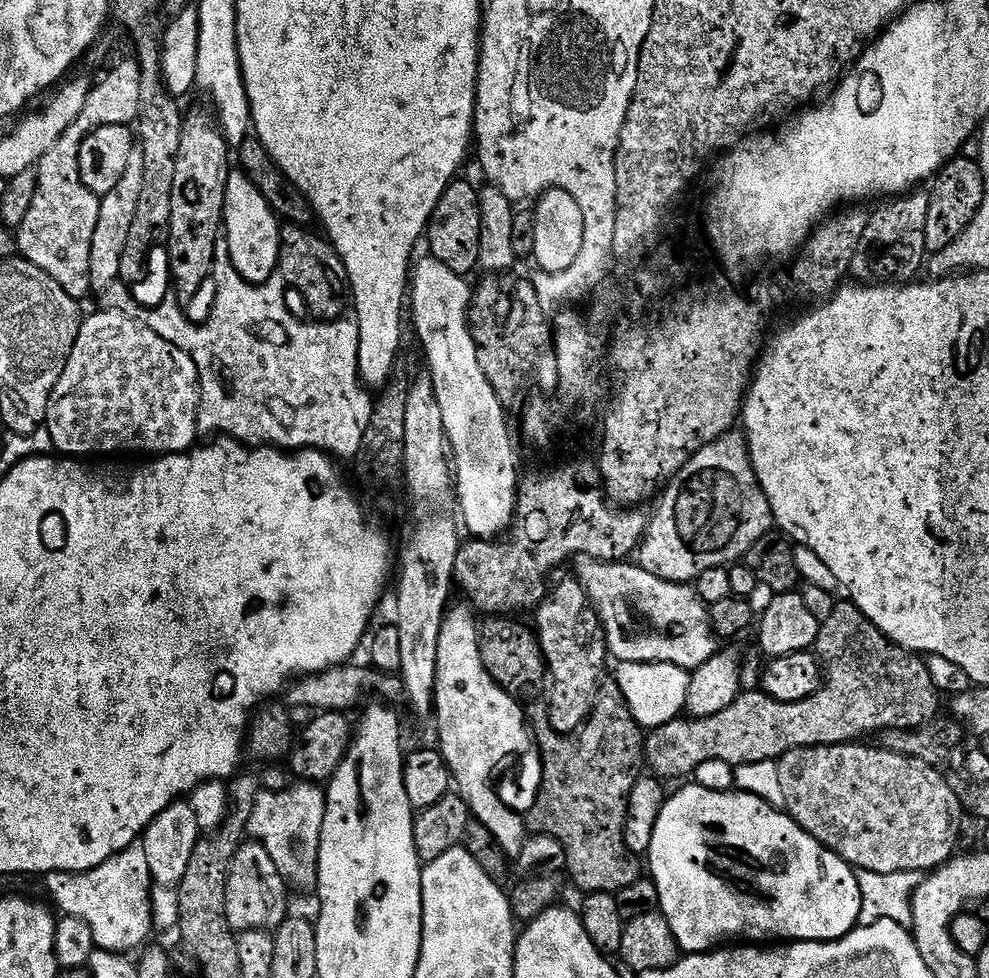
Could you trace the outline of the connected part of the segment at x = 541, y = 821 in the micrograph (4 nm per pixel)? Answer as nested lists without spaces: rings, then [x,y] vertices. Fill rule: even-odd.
[[[608,678],[601,683],[596,693],[596,701],[592,703],[592,713],[588,716],[588,719],[584,721],[584,725],[581,728],[576,729],[576,731],[570,732],[569,735],[572,737],[572,740],[560,740],[560,736],[553,736],[552,732],[548,732],[548,728],[540,728],[540,737],[534,740],[535,747],[538,749],[541,758],[542,780],[536,805],[526,816],[527,831],[537,836],[558,838],[558,842],[562,842],[562,846],[566,850],[566,872],[567,874],[569,873],[572,875],[572,880],[581,888],[581,893],[610,892],[613,894],[621,894],[620,892],[626,891],[631,884],[639,882],[640,868],[642,872],[641,861],[633,858],[626,846],[624,827],[626,826],[626,814],[628,813],[628,803],[630,802],[630,790],[634,790],[634,782],[639,780],[642,773],[645,771],[646,732],[634,718],[634,714],[626,702],[626,698],[622,694],[618,682],[614,678]]]

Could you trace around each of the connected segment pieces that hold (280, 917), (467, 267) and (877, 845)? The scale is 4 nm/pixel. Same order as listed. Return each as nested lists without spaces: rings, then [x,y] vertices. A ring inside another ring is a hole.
[[[244,842],[232,858],[226,882],[226,916],[233,932],[275,930],[289,917],[290,889],[270,854],[257,842]]]
[[[457,178],[448,185],[442,198],[436,203],[432,219],[426,229],[426,244],[430,247],[430,255],[438,262],[450,266],[450,270],[461,274],[477,271],[480,259],[478,246],[482,238],[482,218],[480,217],[480,193],[477,186],[468,180]]]
[[[855,742],[840,745],[814,745],[811,748],[790,749],[784,756],[779,757],[777,763],[778,777],[782,784],[783,807],[788,815],[794,818],[794,822],[798,822],[798,826],[802,826],[802,830],[806,830],[806,834],[818,838],[818,842],[822,842],[822,846],[826,846],[831,852],[841,856],[845,862],[860,872],[873,872],[874,874],[918,872],[924,874],[929,870],[939,868],[941,864],[947,864],[957,851],[956,843],[960,840],[960,827],[964,824],[964,815],[966,816],[961,793],[959,791],[956,793],[948,785],[947,778],[943,776],[945,773],[932,764],[922,762],[918,758],[888,752],[879,746],[867,748],[866,744]]]

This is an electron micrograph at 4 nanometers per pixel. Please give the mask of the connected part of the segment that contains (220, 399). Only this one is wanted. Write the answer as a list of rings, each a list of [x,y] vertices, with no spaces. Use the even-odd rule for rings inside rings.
[[[273,278],[263,286],[247,282],[239,286],[241,288],[233,294],[232,300],[217,302],[212,317],[205,324],[187,324],[168,306],[159,309],[164,319],[158,324],[160,336],[190,354],[198,366],[201,429],[209,428],[216,432],[212,434],[231,438],[245,446],[319,450],[336,458],[361,454],[374,400],[372,396],[368,397],[369,389],[362,383],[360,325],[352,318],[312,324],[299,320],[284,301],[286,285],[280,278]],[[172,324],[176,324],[177,332],[172,332]]]

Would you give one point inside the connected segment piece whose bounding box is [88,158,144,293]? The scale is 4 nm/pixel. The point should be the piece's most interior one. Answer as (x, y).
(117, 209)

